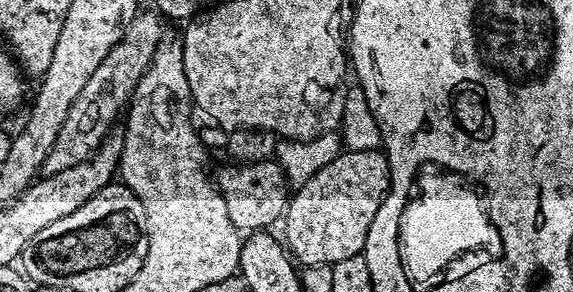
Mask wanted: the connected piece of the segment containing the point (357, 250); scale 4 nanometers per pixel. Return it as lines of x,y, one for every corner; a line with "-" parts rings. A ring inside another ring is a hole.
380,150
341,151
318,174
314,174
305,184
299,185
291,193
287,208
284,209
283,243
297,265
337,264
345,258
361,255
366,246
366,234
370,234
370,222
374,222
374,214
382,206
388,194
390,177
388,175
388,158

